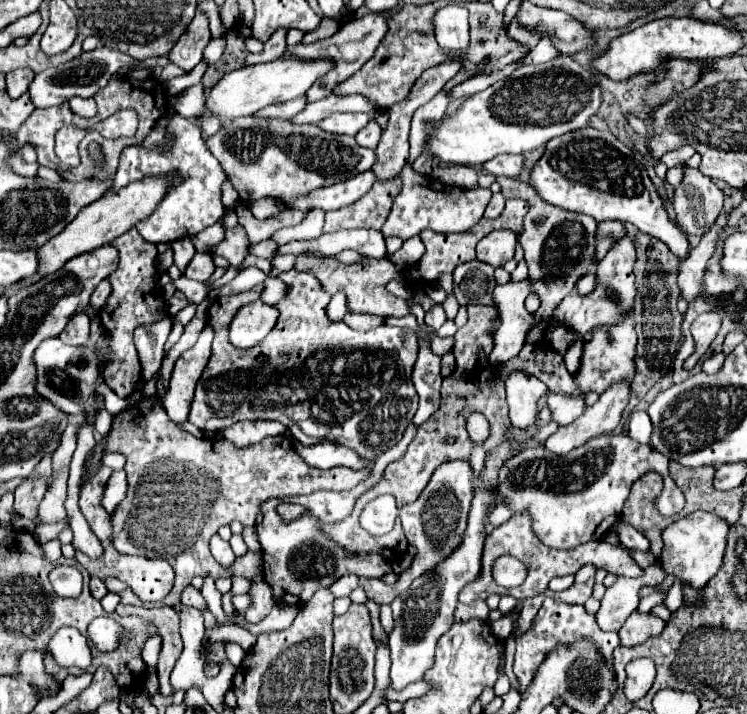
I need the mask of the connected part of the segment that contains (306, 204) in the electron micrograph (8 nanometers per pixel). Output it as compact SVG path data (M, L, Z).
M372 170L362 172L346 182L338 182L332 184L330 188L318 188L318 192L312 192L310 196L298 198L294 200L294 204L290 204L290 208L302 210L302 212L310 212L314 208L322 208L322 210L338 210L342 206L348 206L356 200L360 200L376 182L376 174Z

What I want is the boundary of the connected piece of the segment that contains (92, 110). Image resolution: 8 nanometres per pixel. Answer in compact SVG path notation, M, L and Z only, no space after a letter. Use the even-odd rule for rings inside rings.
M74 96L68 100L72 112L76 112L78 116L94 116L96 114L96 104L92 98L80 98L80 96Z

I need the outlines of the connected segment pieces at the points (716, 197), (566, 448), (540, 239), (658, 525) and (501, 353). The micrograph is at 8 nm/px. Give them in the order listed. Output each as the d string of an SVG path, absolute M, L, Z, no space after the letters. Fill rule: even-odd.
M682 164L684 178L674 188L674 212L676 224L690 236L700 238L706 234L722 212L724 194L722 190L704 176L698 168Z
M620 380L612 384L594 406L588 406L584 414L574 420L574 424L558 430L546 440L546 450L550 452L570 452L586 444L586 440L596 438L600 434L610 434L630 400L630 380Z
M497 177L501 193L506 200L522 198L530 204L530 212L524 220L524 232L518 236L518 242L524 248L524 260L530 270L530 280L534 280L534 292L546 300L562 300L564 296L574 292L574 284L580 276L584 276L594 264L594 240L596 240L596 222L590 216L582 216L578 212L566 212L558 206L544 202L538 192L520 180Z
M634 486L630 490L630 496L624 504L624 522L632 524L636 530L640 530L650 540L650 552L658 558L658 552L662 550L662 530L668 524L668 518L660 516L658 510L650 504L638 504L638 498L634 498Z
M510 282L504 286L496 286L496 302L502 310L502 332L494 338L492 362L506 362L514 358L524 346L526 332L536 324L532 314L526 312L524 300L532 288L532 282Z

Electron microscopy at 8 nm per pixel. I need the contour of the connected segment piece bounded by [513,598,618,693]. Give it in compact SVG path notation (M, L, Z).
M554 598L544 600L544 604L538 610L532 624L534 626L516 640L513 671L520 684L520 693L526 691L534 678L536 668L540 666L540 662L558 644L572 644L578 638L588 638L588 640L594 640L594 644L598 644L598 648L600 648L602 656L606 656L606 660L612 660L612 650L618 646L618 634L616 632L602 632L596 624L596 614L586 612L584 606L570 606L570 604L564 604L564 602L554 600Z

